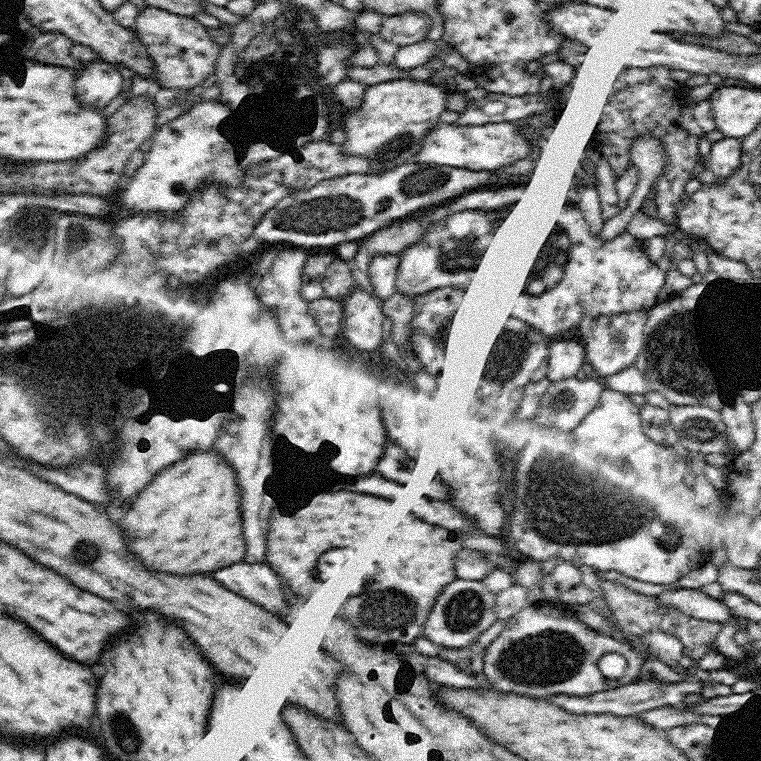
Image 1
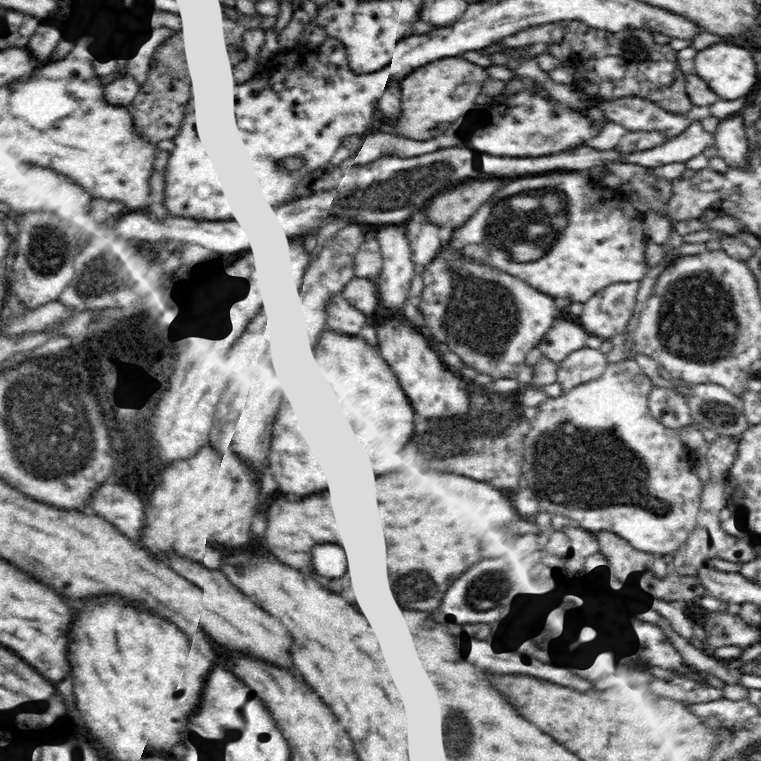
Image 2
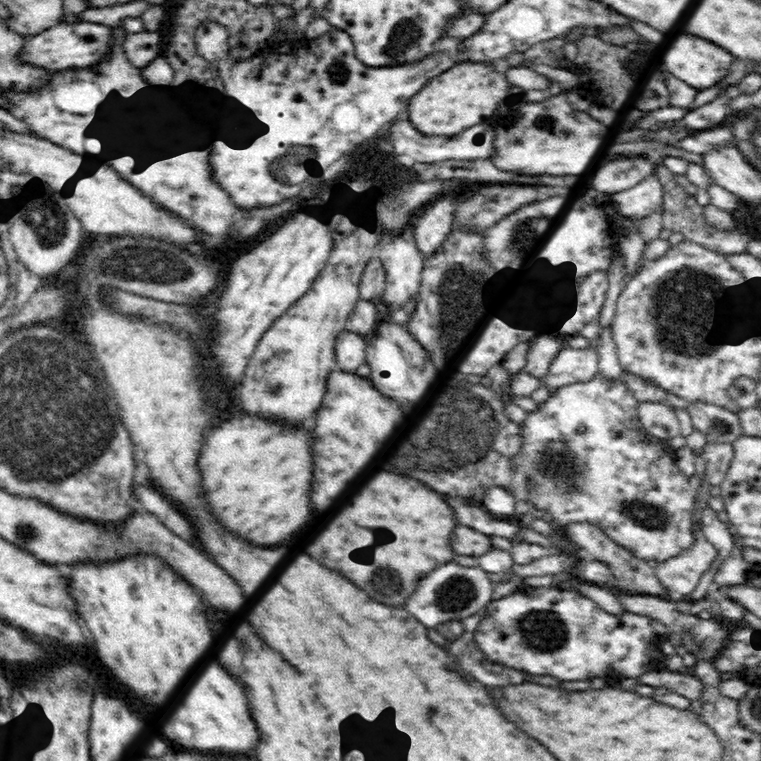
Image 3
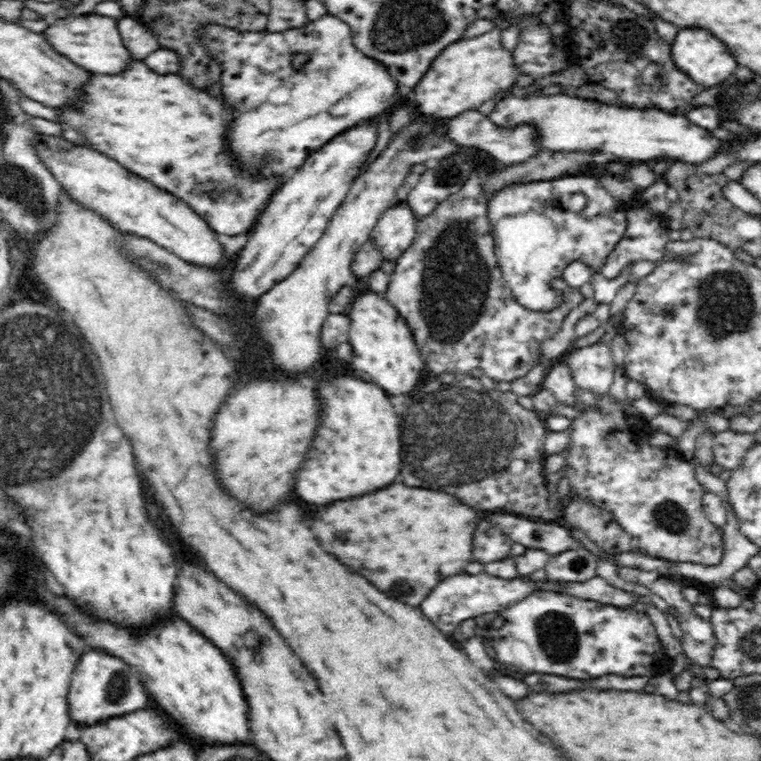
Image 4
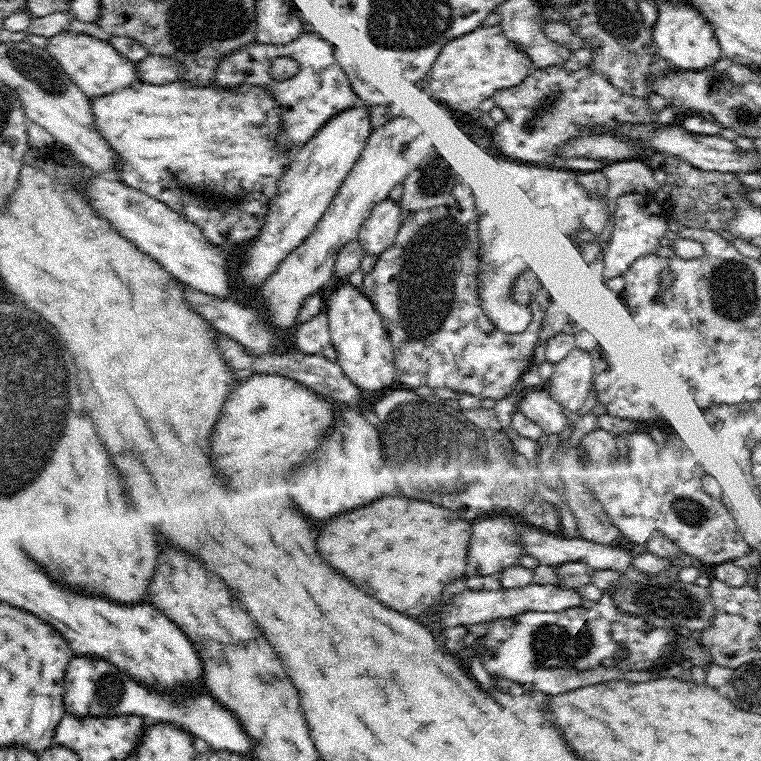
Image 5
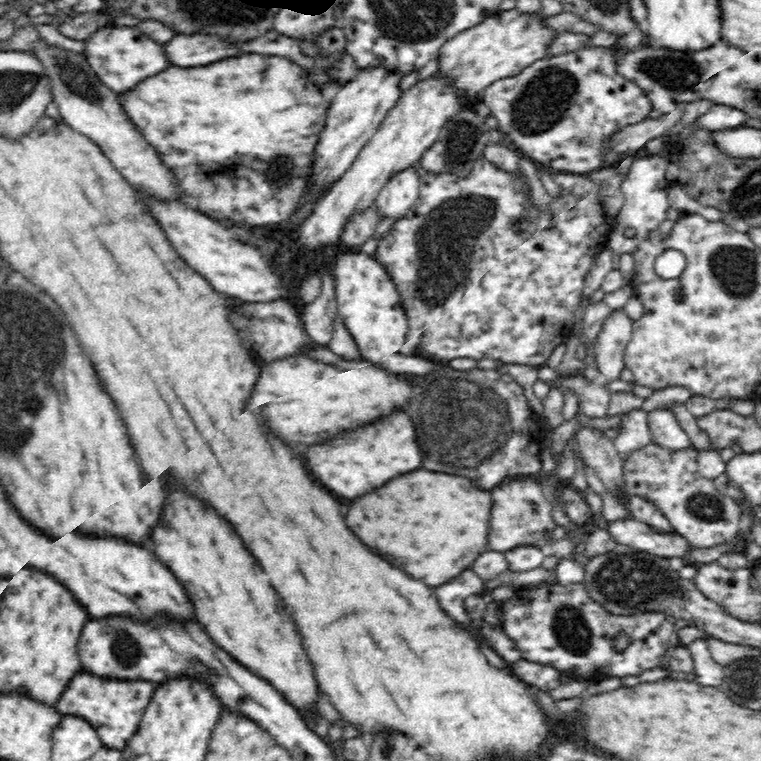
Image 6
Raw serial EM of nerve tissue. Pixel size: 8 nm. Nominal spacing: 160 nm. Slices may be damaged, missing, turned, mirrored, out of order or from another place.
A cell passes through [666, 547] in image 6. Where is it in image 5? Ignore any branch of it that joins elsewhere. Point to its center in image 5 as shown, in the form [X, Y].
[549, 549]

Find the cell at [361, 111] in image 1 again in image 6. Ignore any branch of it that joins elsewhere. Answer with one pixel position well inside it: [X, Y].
[501, 47]

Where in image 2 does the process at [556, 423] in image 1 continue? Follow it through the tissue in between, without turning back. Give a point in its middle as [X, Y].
[588, 364]

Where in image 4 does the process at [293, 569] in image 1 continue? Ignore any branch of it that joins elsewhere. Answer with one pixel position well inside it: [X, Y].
[405, 540]

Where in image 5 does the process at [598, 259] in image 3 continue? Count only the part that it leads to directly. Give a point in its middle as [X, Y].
[548, 206]

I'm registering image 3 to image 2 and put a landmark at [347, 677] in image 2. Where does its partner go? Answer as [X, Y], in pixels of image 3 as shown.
[340, 674]

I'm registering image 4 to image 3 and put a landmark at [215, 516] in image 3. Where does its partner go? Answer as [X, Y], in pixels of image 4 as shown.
[200, 505]

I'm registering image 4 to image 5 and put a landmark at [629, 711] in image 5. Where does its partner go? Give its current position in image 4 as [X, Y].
[619, 718]

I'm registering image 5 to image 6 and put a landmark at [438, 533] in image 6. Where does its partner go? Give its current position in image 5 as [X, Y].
[420, 555]

